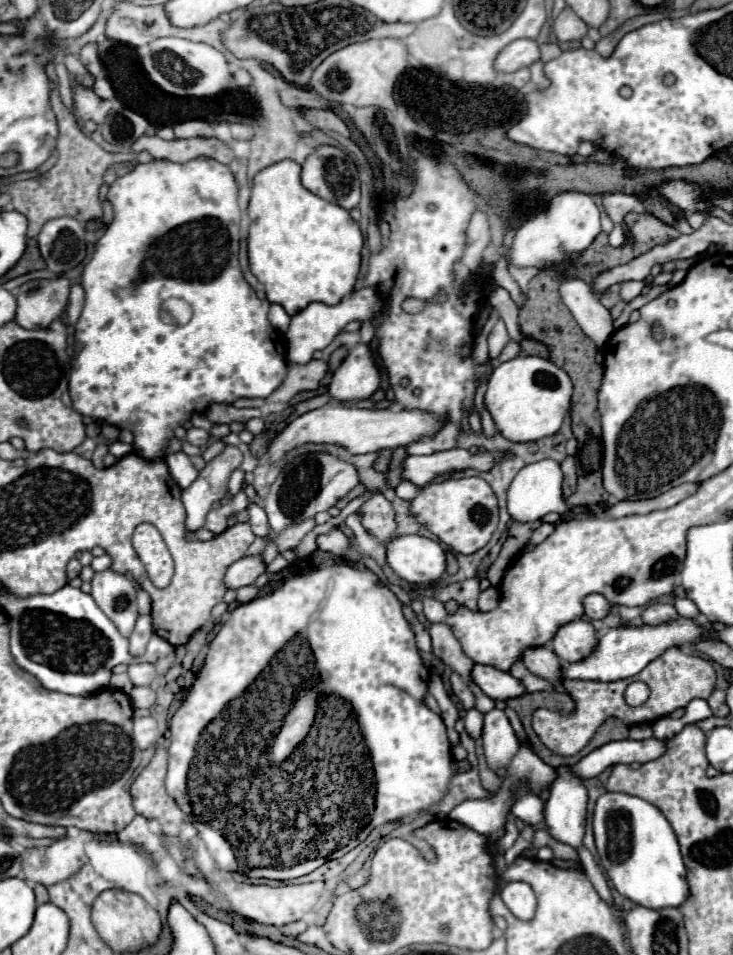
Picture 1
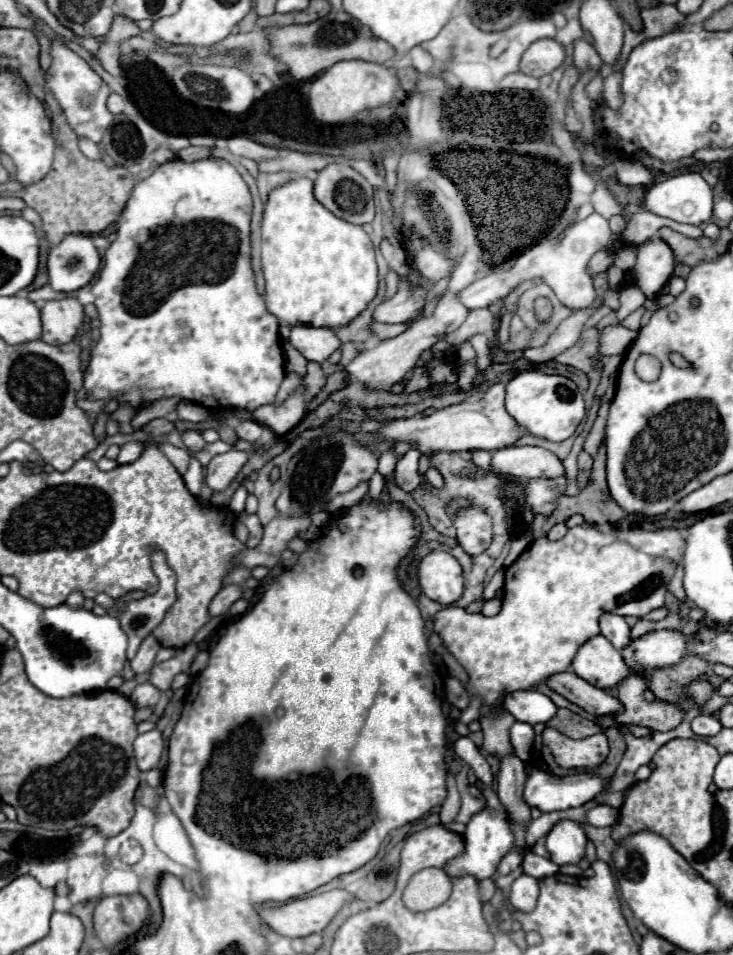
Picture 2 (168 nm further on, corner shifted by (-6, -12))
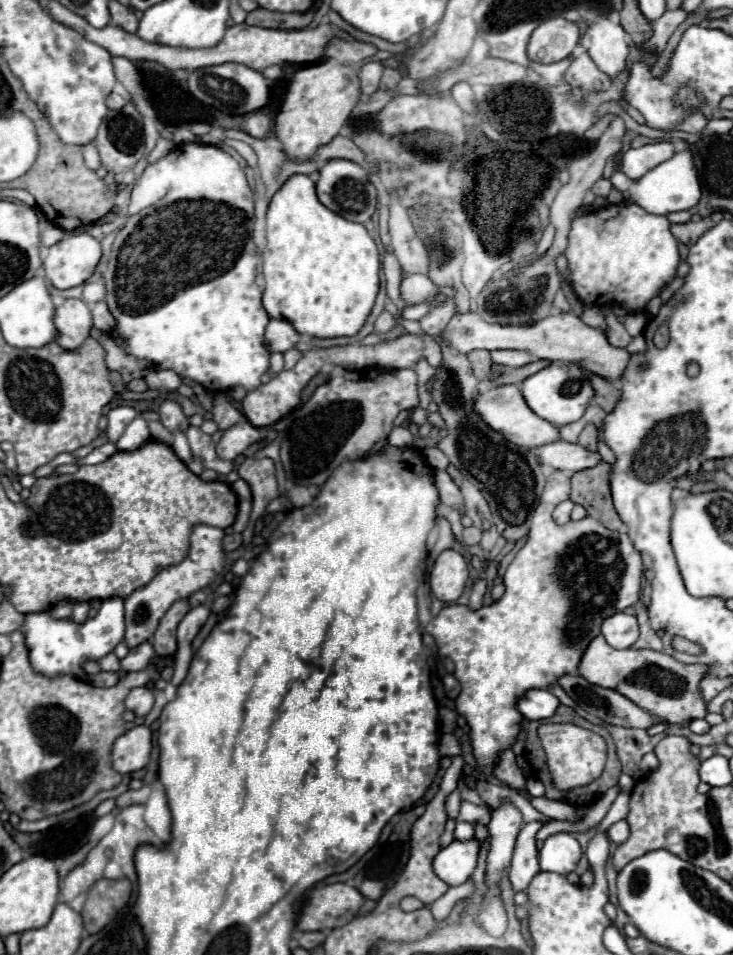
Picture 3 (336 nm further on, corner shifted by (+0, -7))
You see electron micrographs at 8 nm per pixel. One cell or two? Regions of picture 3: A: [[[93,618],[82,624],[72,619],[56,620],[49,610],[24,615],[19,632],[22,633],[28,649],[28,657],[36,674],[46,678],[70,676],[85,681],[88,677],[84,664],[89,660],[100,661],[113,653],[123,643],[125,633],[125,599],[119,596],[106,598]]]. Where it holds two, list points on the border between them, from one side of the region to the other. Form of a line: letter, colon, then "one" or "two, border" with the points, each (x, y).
A: one

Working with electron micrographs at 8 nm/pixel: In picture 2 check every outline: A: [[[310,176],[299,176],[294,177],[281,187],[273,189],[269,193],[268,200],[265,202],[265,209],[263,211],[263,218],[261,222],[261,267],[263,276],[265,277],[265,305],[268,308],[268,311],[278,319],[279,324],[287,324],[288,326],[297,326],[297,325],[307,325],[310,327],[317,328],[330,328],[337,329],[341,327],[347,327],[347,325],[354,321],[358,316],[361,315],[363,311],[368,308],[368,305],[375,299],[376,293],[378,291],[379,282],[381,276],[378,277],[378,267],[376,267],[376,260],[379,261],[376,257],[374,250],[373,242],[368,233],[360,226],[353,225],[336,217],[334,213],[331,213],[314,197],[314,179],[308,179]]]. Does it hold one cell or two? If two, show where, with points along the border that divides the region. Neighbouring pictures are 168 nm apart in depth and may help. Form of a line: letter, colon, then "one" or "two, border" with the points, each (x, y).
A: one

